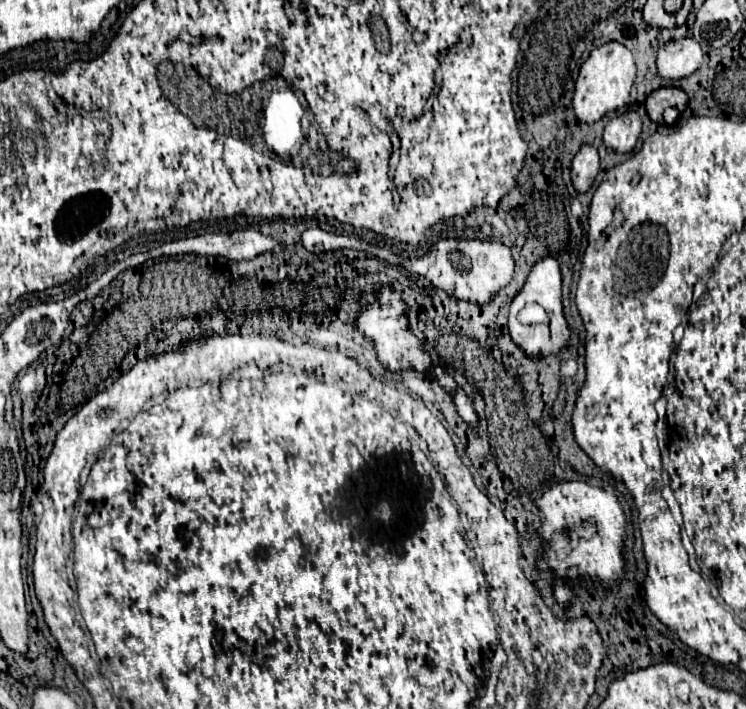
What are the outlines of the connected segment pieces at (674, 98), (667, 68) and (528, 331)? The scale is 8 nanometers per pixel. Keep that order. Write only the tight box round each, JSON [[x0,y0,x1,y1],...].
[[646,88,688,124],[657,38,702,80],[508,256,570,356]]

